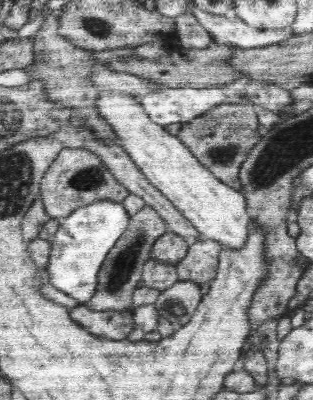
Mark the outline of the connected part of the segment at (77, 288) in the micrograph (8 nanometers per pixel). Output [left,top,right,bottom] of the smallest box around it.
[45,202,130,304]

